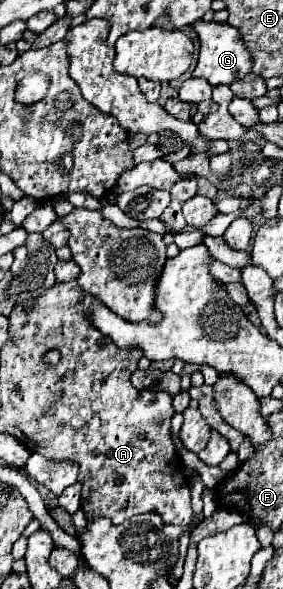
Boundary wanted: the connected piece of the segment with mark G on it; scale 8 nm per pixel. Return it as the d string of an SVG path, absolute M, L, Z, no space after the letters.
M197 21L193 23L199 39L201 39L201 51L199 61L193 71L193 77L205 77L211 85L231 85L233 81L243 79L253 69L253 57L251 51L243 45L241 33L233 29L227 23L215 23L215 21Z

